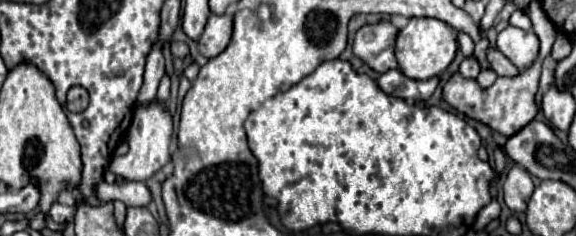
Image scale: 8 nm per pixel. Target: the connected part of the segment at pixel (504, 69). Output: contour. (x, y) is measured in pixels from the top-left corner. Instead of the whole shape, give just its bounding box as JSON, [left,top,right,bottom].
[486,47,518,77]

